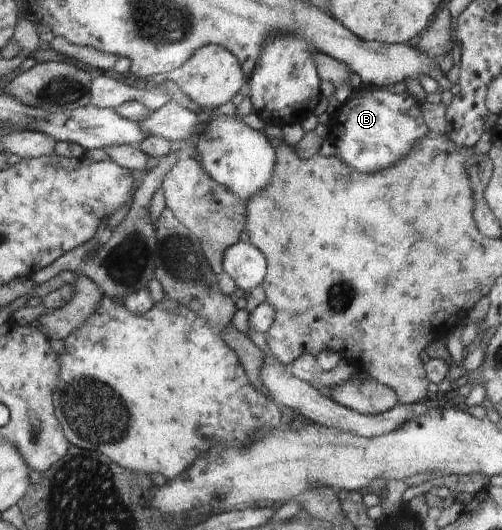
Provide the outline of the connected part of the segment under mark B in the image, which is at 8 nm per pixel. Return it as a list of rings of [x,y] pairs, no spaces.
[[[378,88],[374,91],[361,89],[353,93],[343,110],[342,119],[332,121],[331,139],[337,148],[337,156],[352,169],[365,174],[396,165],[431,134],[416,99],[407,92],[396,95]]]

